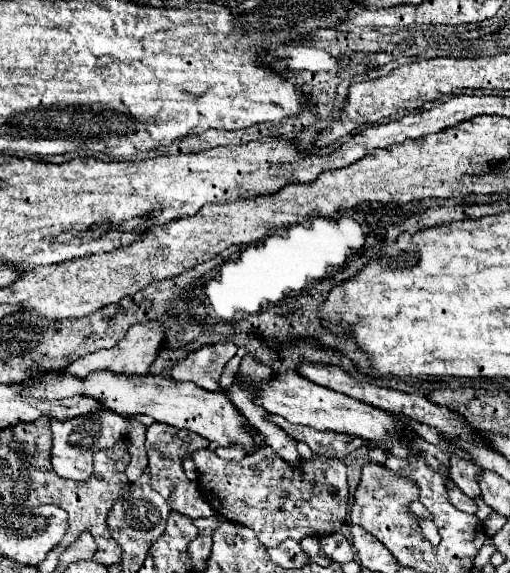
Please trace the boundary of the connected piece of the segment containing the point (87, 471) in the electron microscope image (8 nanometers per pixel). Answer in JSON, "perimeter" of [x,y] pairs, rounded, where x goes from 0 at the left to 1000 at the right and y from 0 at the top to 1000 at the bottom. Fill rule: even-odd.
{"perimeter":[[[190,717],[178,728],[143,728],[131,735],[100,735],[104,752],[104,780],[100,780],[100,812],[108,825],[163,825],[163,839],[171,839],[182,825],[182,791],[186,784],[206,784],[225,777],[225,770],[245,766],[249,731],[233,728],[218,717]]]}

